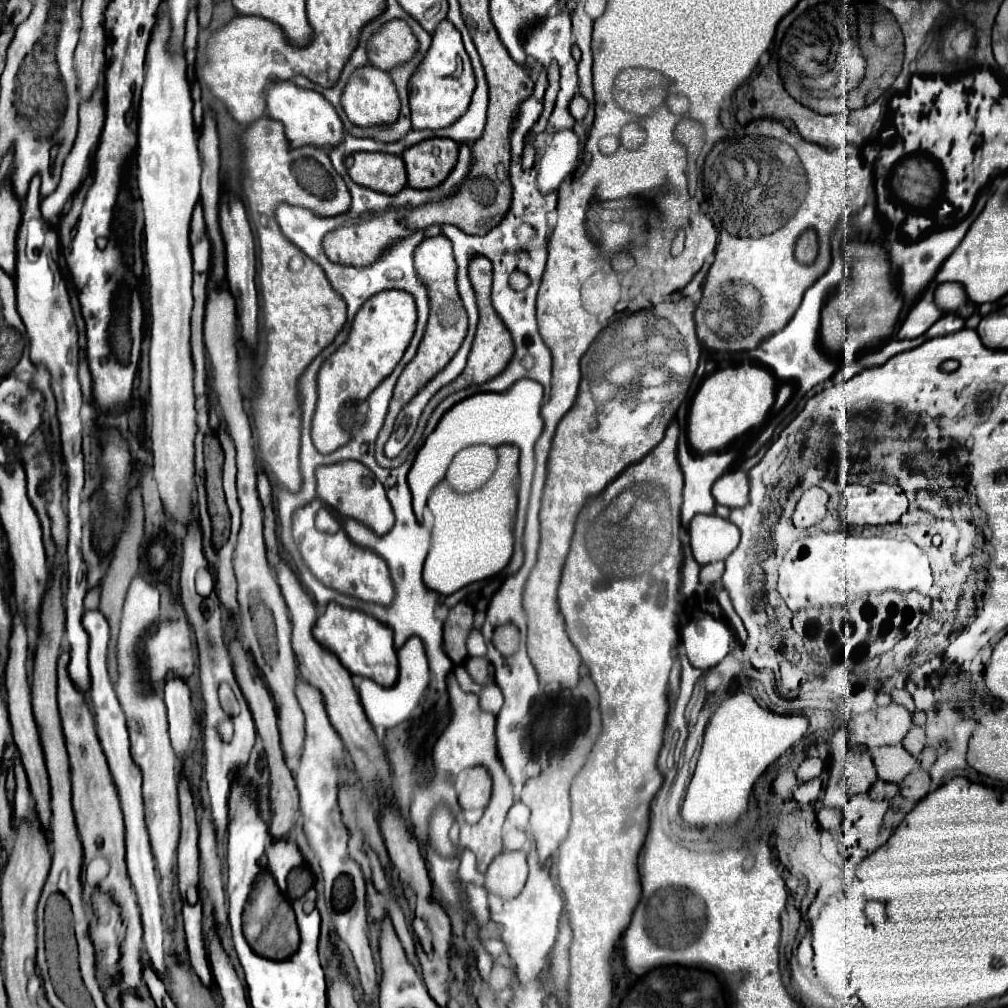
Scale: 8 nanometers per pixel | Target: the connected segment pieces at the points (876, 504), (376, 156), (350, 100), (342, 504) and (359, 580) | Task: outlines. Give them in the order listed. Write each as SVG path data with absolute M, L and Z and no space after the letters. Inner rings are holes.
M848 484L840 492L838 512L848 524L892 524L906 514L908 502L900 486Z
M358 152L352 156L348 176L370 190L398 194L406 184L406 168L400 156L380 152Z
M366 66L356 70L352 80L344 88L342 108L352 124L356 124L358 128L370 128L380 124L392 124L392 120L396 120L396 114L400 114L400 98L388 72L374 66Z
M340 462L330 466L320 466L316 470L318 478L318 498L330 506L342 518L354 518L362 522L366 528L376 532L376 536L384 536L394 524L394 512L386 498L384 486L374 478L374 474L360 462ZM364 478L372 478L372 484L366 484Z
M312 500L310 504L306 504L304 508L300 508L294 514L294 540L296 540L296 544L302 552L302 558L304 558L306 566L310 568L310 572L318 580L322 580L326 586L330 586L330 588L334 588L342 594L360 598L364 602L382 604L382 606L392 604L394 584L392 584L390 570L388 570L386 562L376 552L354 546L342 528L336 534L320 532L314 526L314 516L320 508L322 508L322 502Z

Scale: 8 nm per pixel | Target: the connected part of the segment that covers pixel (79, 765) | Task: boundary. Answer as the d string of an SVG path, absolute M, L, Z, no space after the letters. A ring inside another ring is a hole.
M64 640L62 652L58 656L58 710L60 710L60 720L62 720L62 734L70 758L70 772L72 772L72 806L76 814L76 824L78 824L78 836L84 848L84 856L104 856L110 862L108 876L100 882L100 888L106 892L112 892L116 902L122 906L122 916L128 926L128 938L122 944L124 948L124 958L122 958L122 976L128 980L126 984L118 984L120 990L128 990L134 996L148 998L150 994L146 992L146 984L142 982L142 968L128 968L134 960L140 960L140 948L142 948L142 926L138 920L138 906L136 906L136 896L132 892L128 872L126 872L126 858L124 858L124 822L122 822L122 810L118 802L118 792L106 762L106 756L102 752L102 746L96 738L96 728L90 712L90 704L76 688L68 674L68 660L70 660L70 648Z

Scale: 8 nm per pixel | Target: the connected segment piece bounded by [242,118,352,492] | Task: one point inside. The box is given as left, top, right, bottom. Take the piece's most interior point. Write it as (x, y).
(302, 314)

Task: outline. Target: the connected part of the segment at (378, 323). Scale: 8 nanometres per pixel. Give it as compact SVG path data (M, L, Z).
M384 290L370 298L352 324L346 344L336 350L318 372L318 404L312 422L312 440L316 450L330 454L336 448L344 446L352 432L342 426L342 408L350 402L362 404L370 392L392 374L400 358L404 356L416 330L416 302L414 296L404 290Z

